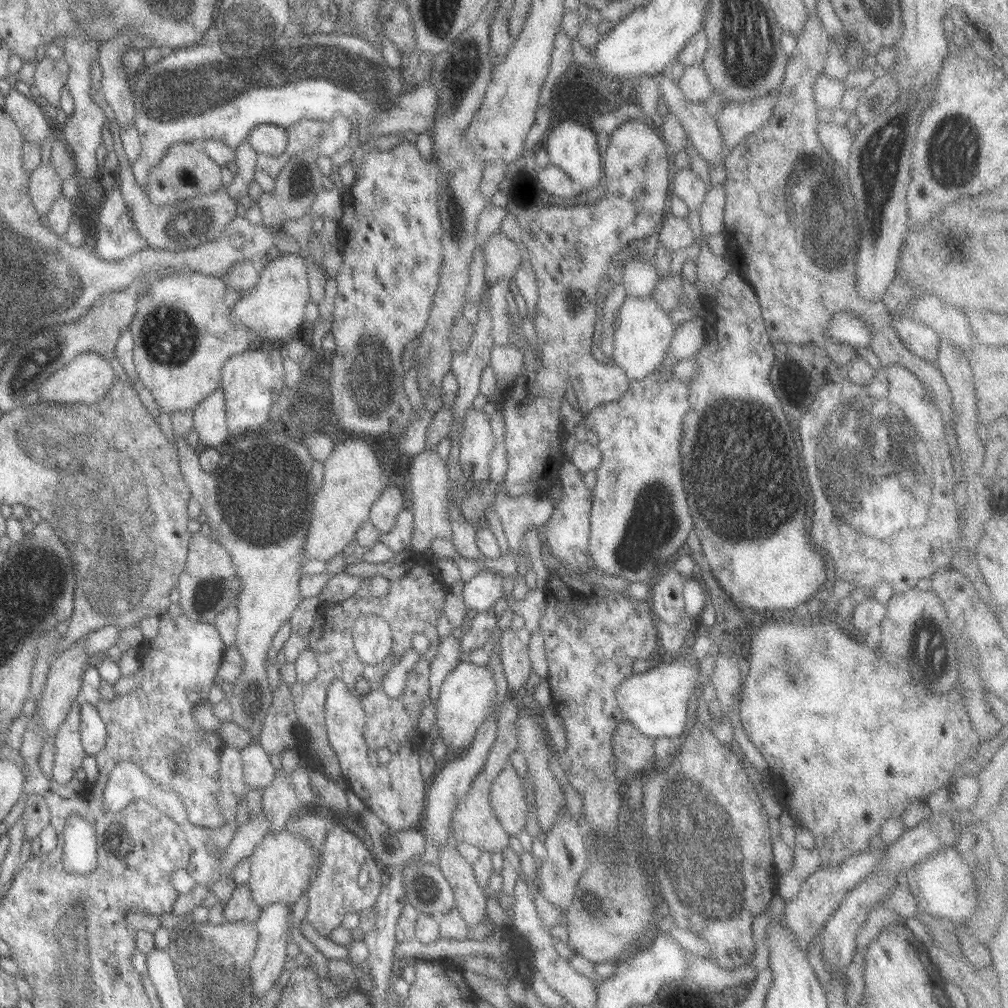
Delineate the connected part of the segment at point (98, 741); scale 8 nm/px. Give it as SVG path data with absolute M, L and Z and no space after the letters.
M78 697L76 704L79 709L78 731L80 745L87 756L95 756L103 748L106 730L94 706L87 704Z

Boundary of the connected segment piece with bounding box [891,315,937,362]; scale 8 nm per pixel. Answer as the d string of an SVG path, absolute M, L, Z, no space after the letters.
M899 315L899 320L891 321L891 327L895 328L897 338L911 354L933 362L937 354L937 336L929 326L917 324Z

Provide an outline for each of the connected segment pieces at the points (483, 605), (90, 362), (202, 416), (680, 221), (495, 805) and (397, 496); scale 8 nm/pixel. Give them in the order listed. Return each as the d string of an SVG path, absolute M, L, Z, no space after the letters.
M479 568L471 580L465 582L462 587L462 599L469 613L491 610L493 603L504 597L504 580L505 578L490 570Z
M85 352L73 357L67 364L52 372L37 388L38 401L53 404L93 404L102 399L115 380L114 370L107 358Z
M216 388L190 411L192 430L197 434L199 447L216 447L228 437L223 395L220 390L221 388Z
M668 215L657 226L656 244L668 252L693 248L696 241L685 218Z
M509 761L504 763L499 774L492 780L489 795L491 812L499 826L509 837L516 837L524 829L529 806L521 781Z
M393 485L385 486L369 508L368 522L384 536L393 528L400 510L403 510L401 491Z

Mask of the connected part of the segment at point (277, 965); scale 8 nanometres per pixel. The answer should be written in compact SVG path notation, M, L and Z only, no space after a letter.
M276 902L261 908L259 916L254 922L254 927L257 931L257 942L253 956L248 962L248 976L249 983L251 983L252 999L259 999L259 996L267 993L269 989L276 985L278 976L283 970L283 964L287 960L285 949L287 940L290 939L290 932L287 930L290 918L290 908Z

